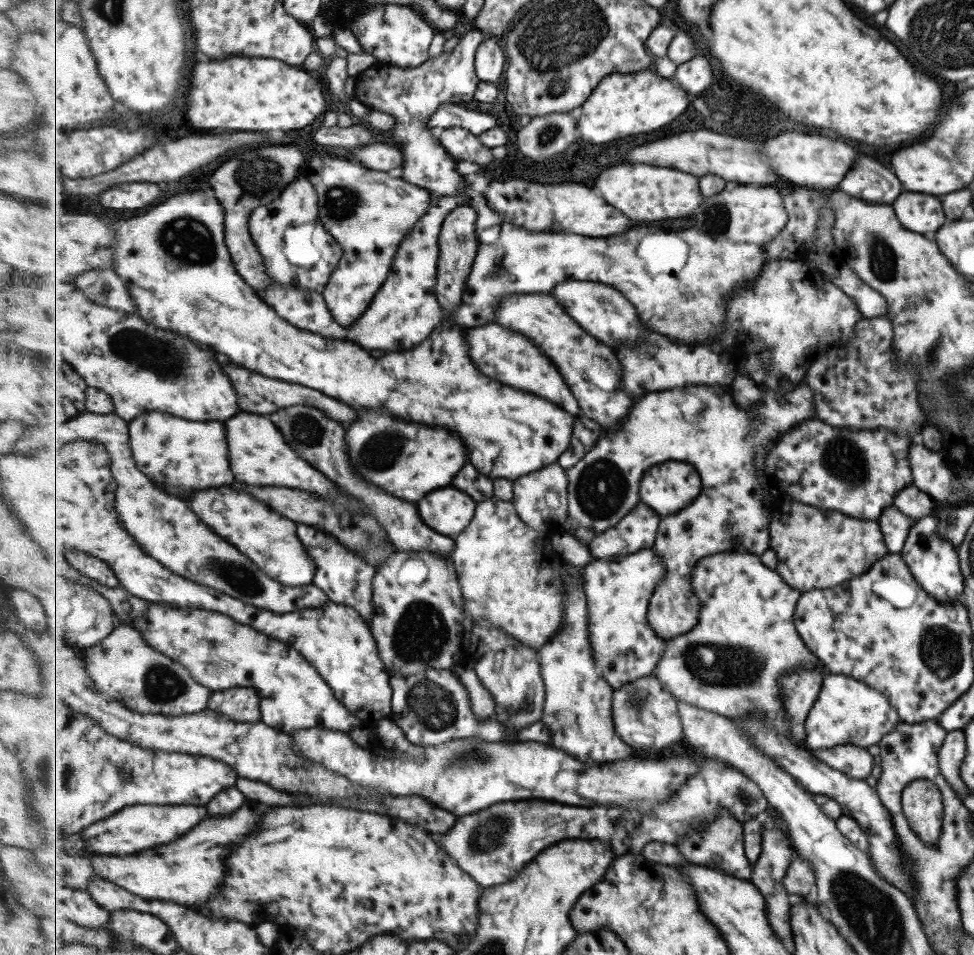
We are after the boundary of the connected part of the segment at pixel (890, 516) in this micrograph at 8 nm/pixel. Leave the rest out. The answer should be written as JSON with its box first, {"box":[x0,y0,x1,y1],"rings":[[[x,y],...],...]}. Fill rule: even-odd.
{"box":[876,505,912,553],"rings":[[[889,505],[881,511],[879,517],[876,518],[879,525],[883,542],[889,553],[899,553],[902,549],[907,531],[912,525],[911,517],[897,510],[895,505]]]}

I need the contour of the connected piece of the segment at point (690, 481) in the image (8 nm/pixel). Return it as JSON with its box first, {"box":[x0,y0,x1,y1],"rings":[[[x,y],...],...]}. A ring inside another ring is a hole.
{"box":[640,462,702,517],"rings":[[[665,462],[645,473],[640,485],[640,501],[656,510],[661,517],[677,514],[701,495],[702,478],[696,468],[685,462]]]}

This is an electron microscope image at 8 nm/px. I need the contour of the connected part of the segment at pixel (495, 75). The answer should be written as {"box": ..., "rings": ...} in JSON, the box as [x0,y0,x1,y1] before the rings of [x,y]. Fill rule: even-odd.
{"box":[476,36,507,83],"rings":[[[487,36],[486,40],[477,48],[476,73],[480,81],[490,81],[495,83],[501,80],[501,76],[506,74],[505,64],[507,64],[505,50],[497,44],[497,38]]]}

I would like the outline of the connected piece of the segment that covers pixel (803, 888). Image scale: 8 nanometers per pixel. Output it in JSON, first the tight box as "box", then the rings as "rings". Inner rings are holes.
{"box":[783,856,816,897],"rings":[[[795,856],[783,877],[783,884],[792,897],[812,896],[816,888],[813,864],[801,856]]]}

